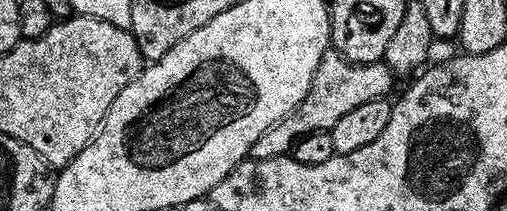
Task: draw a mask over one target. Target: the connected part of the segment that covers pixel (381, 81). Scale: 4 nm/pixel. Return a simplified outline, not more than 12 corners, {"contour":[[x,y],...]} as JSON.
{"contour":[[327,49],[308,95],[256,143],[249,160],[287,156],[309,133],[386,97],[384,63]]}

